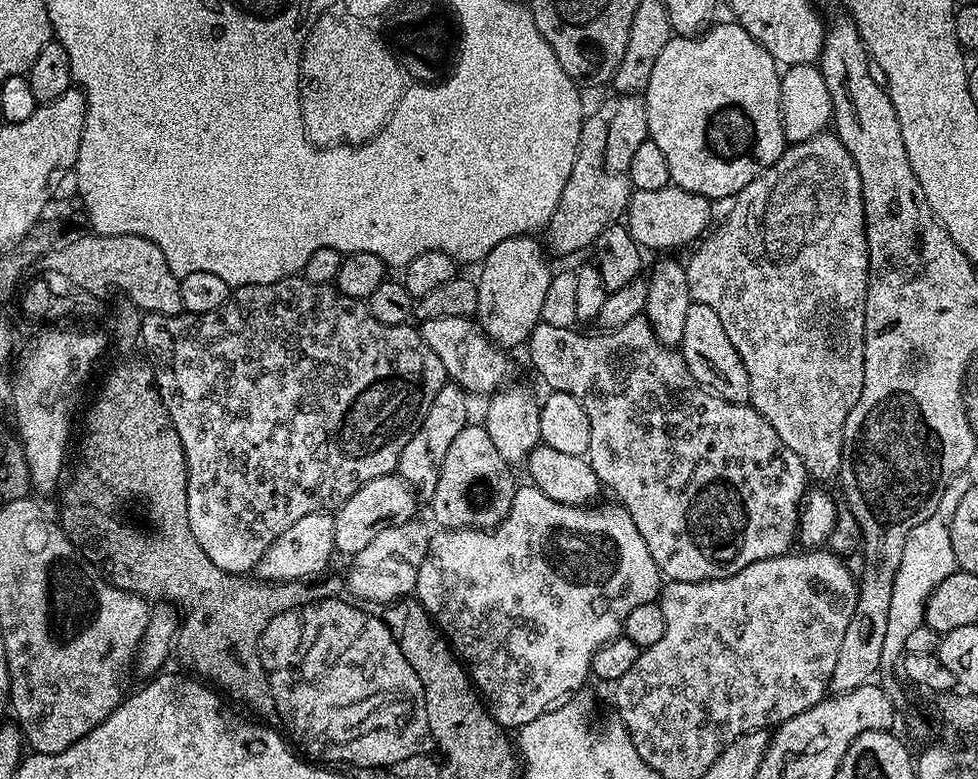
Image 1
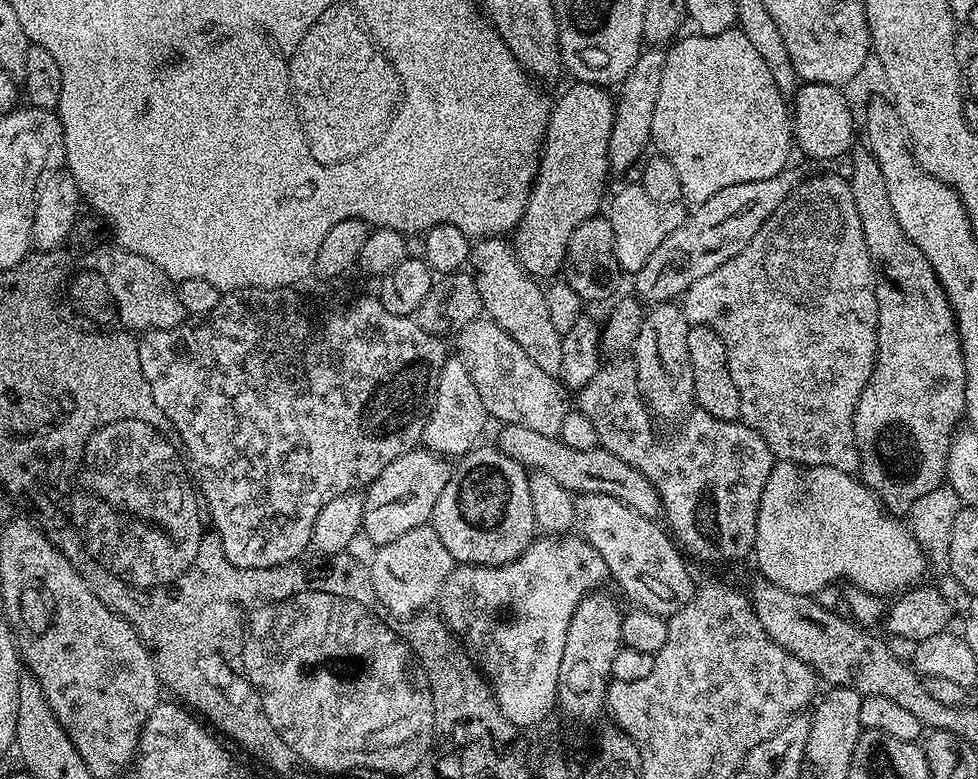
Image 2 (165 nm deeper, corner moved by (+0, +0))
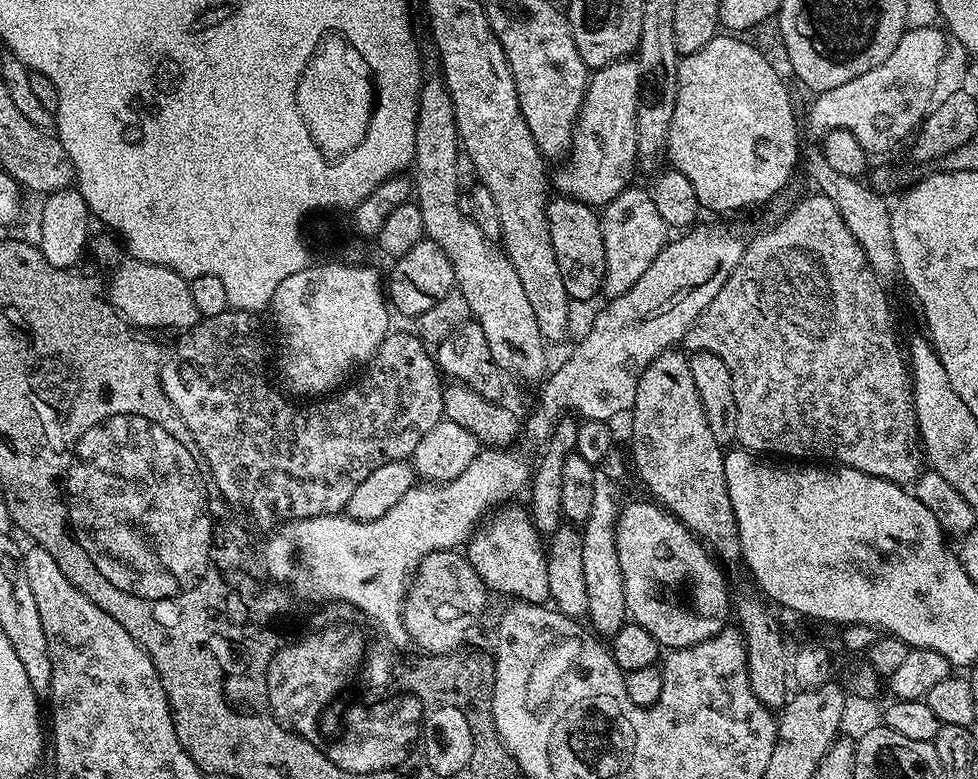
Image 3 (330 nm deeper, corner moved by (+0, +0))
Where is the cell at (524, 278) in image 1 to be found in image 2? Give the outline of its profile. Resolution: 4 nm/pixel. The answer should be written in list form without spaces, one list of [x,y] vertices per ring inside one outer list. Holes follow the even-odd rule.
[[[572,82],[569,85],[551,105],[540,168],[532,181],[526,210],[510,236],[520,265],[533,278],[552,276],[555,272],[557,275],[563,269],[574,230],[601,211],[605,203],[604,183],[610,177],[608,151],[616,109],[613,93],[599,84]]]

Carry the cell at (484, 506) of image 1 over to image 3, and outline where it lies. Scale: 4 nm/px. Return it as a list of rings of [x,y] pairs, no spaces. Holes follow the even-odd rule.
[[[516,506],[501,507],[487,517],[483,527],[473,532],[466,545],[467,558],[489,593],[501,592],[507,598],[525,600],[527,604],[547,605],[550,600],[550,574],[545,541],[532,524],[529,513],[523,507],[512,507]]]

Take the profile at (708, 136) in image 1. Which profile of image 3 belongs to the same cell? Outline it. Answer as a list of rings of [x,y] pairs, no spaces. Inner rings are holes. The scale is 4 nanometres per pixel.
[[[717,34],[702,50],[681,55],[678,66],[678,82],[676,83],[678,98],[674,102],[674,122],[670,122],[670,134],[668,135],[668,147],[666,149],[667,159],[671,167],[677,168],[694,186],[694,194],[698,194],[698,202],[701,209],[712,212],[736,212],[739,208],[748,208],[751,204],[764,204],[771,196],[776,196],[788,184],[792,171],[797,171],[798,161],[802,156],[802,143],[796,137],[796,114],[792,110],[792,102],[788,94],[788,88],[784,85],[782,77],[776,73],[776,68],[755,48],[747,44],[744,38],[736,34]]]

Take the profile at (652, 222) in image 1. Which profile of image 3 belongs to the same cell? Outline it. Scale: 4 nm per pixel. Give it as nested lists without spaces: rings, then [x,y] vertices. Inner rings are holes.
[[[629,186],[618,194],[609,204],[603,205],[599,213],[600,225],[602,226],[602,242],[604,243],[604,287],[602,289],[605,297],[621,296],[646,274],[646,269],[650,267],[650,262],[658,258],[658,254],[670,239],[670,229],[666,222],[662,222],[662,217],[658,215],[658,209],[654,206],[654,198],[647,187],[636,188]]]

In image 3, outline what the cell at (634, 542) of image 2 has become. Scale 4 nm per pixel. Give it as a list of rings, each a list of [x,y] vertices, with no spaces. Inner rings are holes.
[[[643,499],[633,504],[625,503],[616,519],[618,562],[622,562],[629,617],[638,626],[650,630],[652,637],[668,650],[689,648],[698,642],[706,642],[717,636],[730,620],[730,588],[728,592],[728,584],[720,573],[721,565],[668,509],[660,507],[651,499]]]

